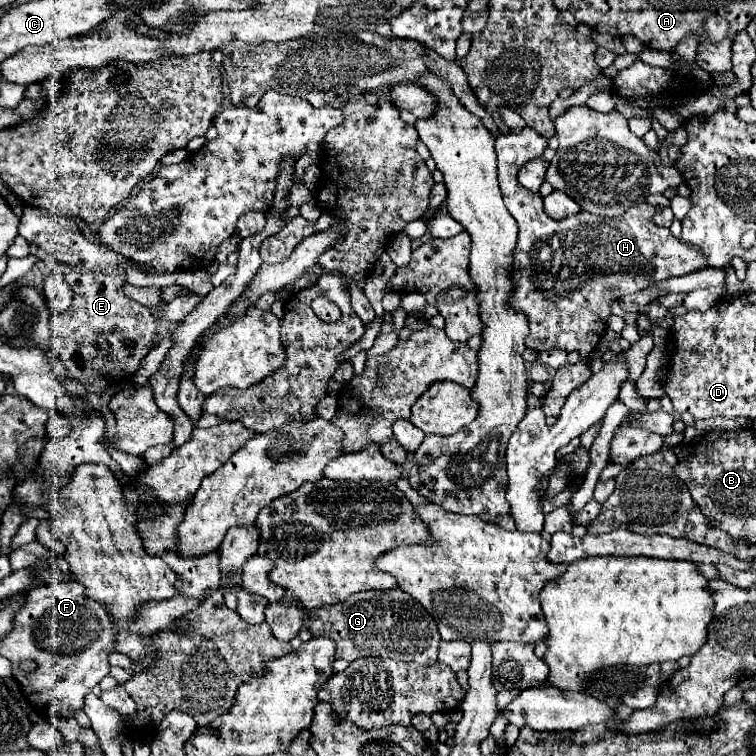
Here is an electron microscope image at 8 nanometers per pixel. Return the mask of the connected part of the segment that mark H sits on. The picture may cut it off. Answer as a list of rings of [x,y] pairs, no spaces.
[[[500,107],[500,113],[510,127],[510,133],[496,139],[498,179],[504,203],[518,223],[518,243],[514,253],[516,282],[510,305],[526,317],[532,317],[528,319],[526,347],[536,351],[552,347],[580,351],[582,359],[588,359],[598,347],[598,341],[606,331],[606,321],[612,315],[612,289],[618,289],[622,297],[646,289],[656,281],[706,269],[704,253],[700,253],[696,245],[684,245],[684,241],[676,239],[670,229],[656,227],[652,223],[652,205],[646,201],[612,219],[586,211],[560,221],[550,219],[542,209],[540,195],[524,189],[516,179],[518,169],[526,161],[540,157],[548,141],[534,133],[534,129],[528,129],[512,109]]]

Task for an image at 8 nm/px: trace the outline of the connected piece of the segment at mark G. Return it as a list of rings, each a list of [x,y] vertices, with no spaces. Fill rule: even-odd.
[[[402,589],[360,591],[352,593],[348,601],[308,611],[308,629],[312,637],[328,637],[336,643],[336,659],[354,661],[360,657],[390,657],[412,661],[418,665],[432,665],[438,659],[440,635],[436,621]]]

